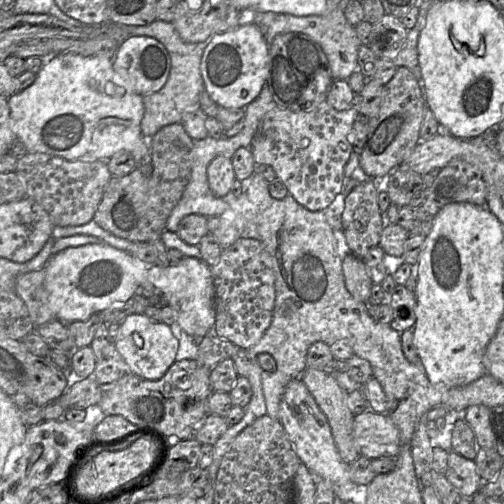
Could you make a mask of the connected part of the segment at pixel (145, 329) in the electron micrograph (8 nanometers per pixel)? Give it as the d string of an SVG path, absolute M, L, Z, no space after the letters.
M130 314L121 323L114 345L127 364L128 371L148 380L160 379L175 362L179 340L170 326L153 321L145 314Z

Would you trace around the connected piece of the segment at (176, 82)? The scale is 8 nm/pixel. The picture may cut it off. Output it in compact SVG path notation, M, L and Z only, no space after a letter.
M156 19L147 25L123 25L129 36L149 36L160 41L170 56L170 72L165 85L157 92L143 95L144 114L141 120L141 133L152 137L162 127L181 123L183 116L200 108L200 95L204 91L204 82L200 65L207 42L187 43L177 33L172 22Z

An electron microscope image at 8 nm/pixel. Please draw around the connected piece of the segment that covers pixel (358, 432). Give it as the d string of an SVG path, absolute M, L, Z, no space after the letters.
M367 411L356 415L353 436L359 454L371 460L399 454L400 433L387 414Z

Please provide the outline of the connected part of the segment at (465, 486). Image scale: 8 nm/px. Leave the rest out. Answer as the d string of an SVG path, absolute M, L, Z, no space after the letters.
M453 450L448 456L447 480L465 497L472 498L482 486L482 478L474 460L469 460Z

